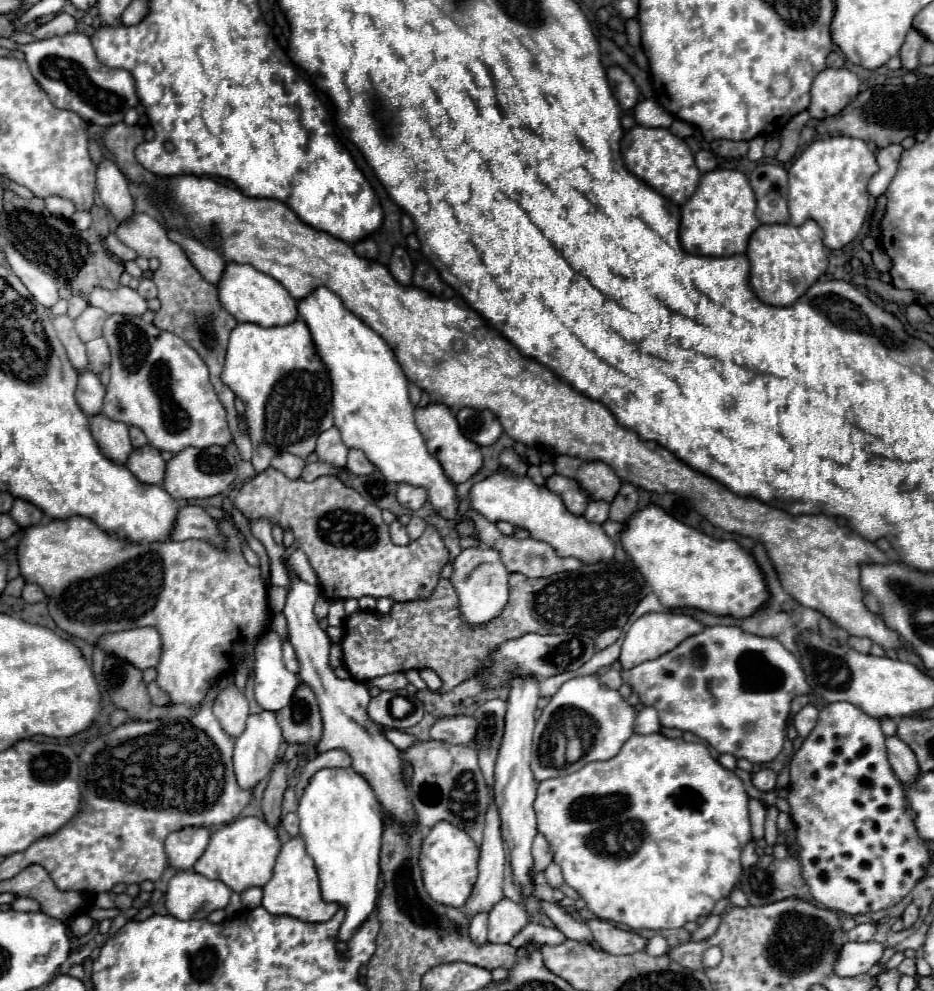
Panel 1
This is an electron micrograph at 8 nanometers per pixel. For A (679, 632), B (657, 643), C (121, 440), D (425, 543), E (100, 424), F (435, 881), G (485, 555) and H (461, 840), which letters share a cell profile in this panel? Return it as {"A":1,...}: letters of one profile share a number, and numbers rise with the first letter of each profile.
{"A":1,"B":1,"C":2,"D":3,"E":2,"F":4,"G":5,"H":4}

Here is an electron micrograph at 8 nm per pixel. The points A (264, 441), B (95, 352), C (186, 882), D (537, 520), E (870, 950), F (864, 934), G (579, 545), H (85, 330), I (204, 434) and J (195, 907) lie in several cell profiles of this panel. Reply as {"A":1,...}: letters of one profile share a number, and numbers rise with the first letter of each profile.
{"A":1,"B":2,"C":3,"D":4,"E":5,"F":6,"G":4,"H":7,"I":8,"J":3}

